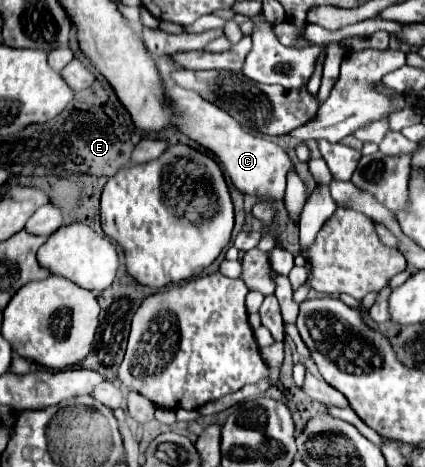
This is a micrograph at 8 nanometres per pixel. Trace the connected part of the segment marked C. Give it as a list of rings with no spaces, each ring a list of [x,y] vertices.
[[[160,56],[158,70],[164,80],[166,96],[180,110],[180,118],[178,118],[180,132],[192,138],[194,142],[198,142],[200,146],[204,146],[206,150],[210,150],[218,158],[218,164],[222,166],[222,170],[230,176],[232,184],[242,194],[282,200],[284,190],[286,190],[286,174],[294,170],[290,156],[270,136],[255,129],[250,130],[250,128],[240,126],[232,116],[228,116],[228,112],[224,112],[222,108],[216,108],[216,104],[204,100],[198,92],[184,90],[178,84],[174,84],[170,78],[174,64],[168,56]]]

